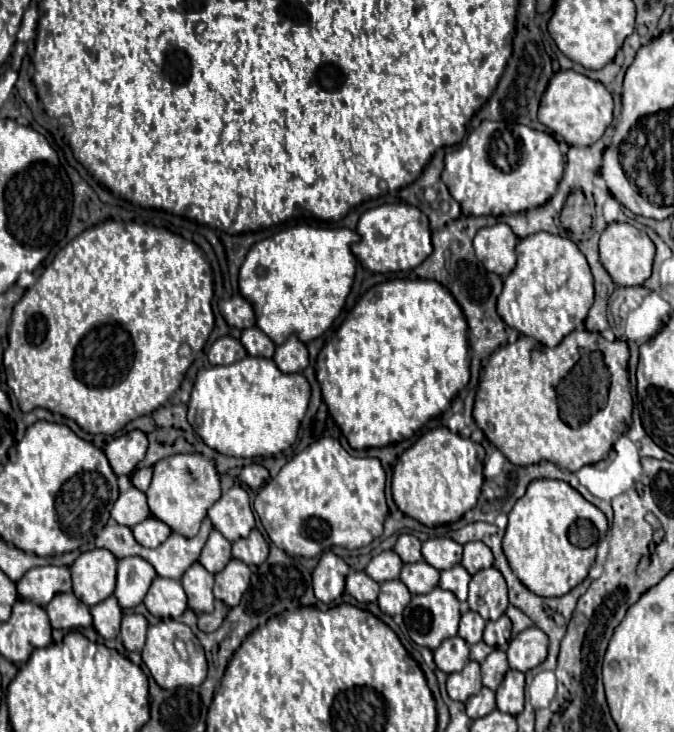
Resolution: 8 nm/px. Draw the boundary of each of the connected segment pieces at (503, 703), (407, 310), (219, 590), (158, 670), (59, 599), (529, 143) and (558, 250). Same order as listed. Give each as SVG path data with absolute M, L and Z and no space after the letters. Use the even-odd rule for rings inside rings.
M508 670L496 690L496 706L500 712L518 716L524 710L524 674Z
M388 280L372 286L334 338L320 350L316 376L328 412L354 450L388 446L410 438L430 418L440 416L470 380L468 324L462 308L436 280Z
M232 558L224 566L224 570L220 570L216 574L214 596L218 600L222 600L226 606L232 608L232 606L236 606L240 602L240 598L246 592L248 584L250 584L250 568L244 562Z
M160 620L158 624L150 626L148 628L148 638L146 638L146 646L142 650L142 660L144 664L148 666L152 678L156 680L156 684L164 690L172 690L172 688L178 688L178 686L200 686L206 678L206 656L204 656L204 648L200 644L200 640L194 636L194 632L182 624L182 622L176 622L176 620ZM174 638L180 638L186 642L188 646L188 652L183 642L175 640L174 646L179 652L174 650L172 646L172 640ZM190 654L190 660L189 659ZM184 660L188 662L184 662Z
M72 592L56 594L46 606L52 628L72 630L72 628L88 628L92 626L90 608L78 600Z
M484 120L460 148L446 154L444 164L446 168L442 172L442 180L446 182L450 194L454 200L458 200L464 214L474 216L500 216L542 206L546 200L550 200L550 196L554 196L564 172L564 156L558 148L558 142L548 132L532 130L524 124L502 124L492 120Z
M536 232L518 242L516 256L518 264L504 278L504 290L498 296L498 314L502 320L546 346L556 346L568 332L584 328L584 318L594 302L594 278L578 246L568 238Z

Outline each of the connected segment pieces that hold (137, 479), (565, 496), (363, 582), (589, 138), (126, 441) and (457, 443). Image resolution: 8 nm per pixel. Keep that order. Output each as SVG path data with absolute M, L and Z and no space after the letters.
M138 468L138 470L134 472L134 476L132 476L132 484L134 484L138 490L142 490L142 492L148 490L150 480L152 480L152 468Z
M538 478L530 482L526 494L510 510L502 548L512 572L530 592L564 596L588 576L606 530L604 512L584 500L570 484Z
M350 572L346 576L346 592L358 602L374 602L378 598L380 585L366 572Z
M560 70L552 76L540 100L538 120L554 134L562 136L570 146L590 146L602 138L612 122L612 94L598 80L590 80L574 70Z
M132 430L132 432L126 432L126 434L110 440L104 448L104 454L106 454L114 474L122 476L122 474L134 472L138 462L144 460L146 448L148 448L146 434L142 430Z
M438 426L428 430L414 446L410 446L406 452L400 454L398 464L392 472L392 496L396 506L408 514L410 518L422 522L424 526L440 526L440 524L452 524L464 516L466 510L474 508L478 500L478 492L484 482L482 474L484 466L484 448L470 438L462 438L456 432L450 432L446 426Z

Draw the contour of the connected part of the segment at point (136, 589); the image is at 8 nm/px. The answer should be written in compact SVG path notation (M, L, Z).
M130 556L118 560L118 582L114 596L122 604L124 610L140 604L150 588L150 582L156 578L156 570L152 564L142 560L140 556Z

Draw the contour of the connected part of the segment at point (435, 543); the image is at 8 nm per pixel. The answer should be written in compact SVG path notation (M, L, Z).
M428 538L422 544L422 556L436 570L450 570L462 560L462 546L452 538Z

